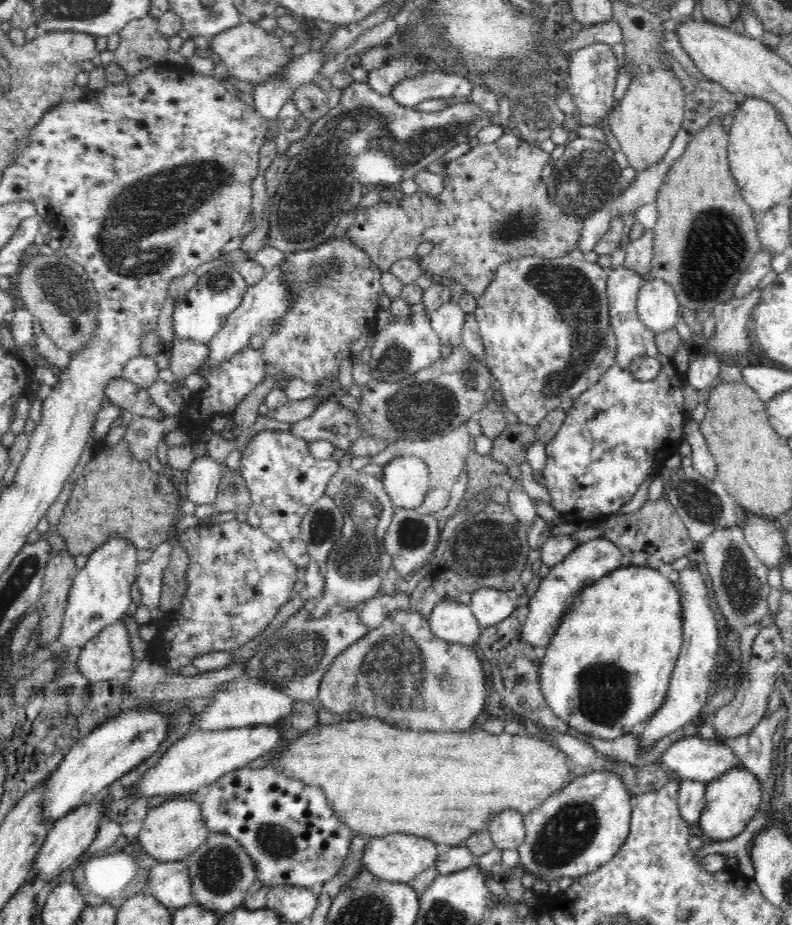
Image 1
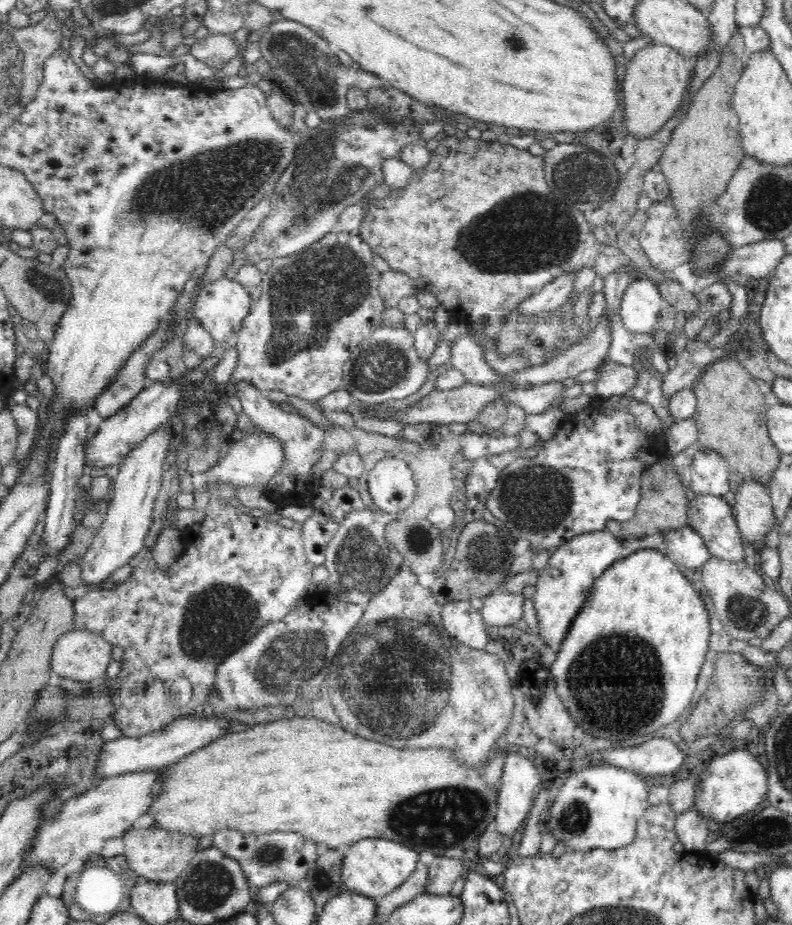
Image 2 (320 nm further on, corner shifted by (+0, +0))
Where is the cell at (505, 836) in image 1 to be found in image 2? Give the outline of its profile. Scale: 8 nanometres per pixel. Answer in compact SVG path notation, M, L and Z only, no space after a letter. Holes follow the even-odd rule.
M509 751L510 756L505 759L503 775L500 779L500 794L498 794L498 808L494 820L495 828L504 835L511 835L521 830L521 826L528 819L533 808L534 792L538 788L540 775L532 761L530 754L520 751Z

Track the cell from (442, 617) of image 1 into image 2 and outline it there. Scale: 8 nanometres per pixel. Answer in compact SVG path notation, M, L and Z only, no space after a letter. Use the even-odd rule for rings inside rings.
M453 600L441 608L441 619L446 632L457 642L475 649L484 649L488 640L487 625L469 600Z

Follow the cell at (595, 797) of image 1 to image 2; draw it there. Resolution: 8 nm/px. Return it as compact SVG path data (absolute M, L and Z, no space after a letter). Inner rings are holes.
M594 761L588 768L578 768L567 778L559 790L553 794L553 802L548 805L543 825L555 838L565 843L568 851L589 851L590 849L614 850L630 844L637 831L637 822L649 808L648 784L644 777L623 768L614 768L602 762L602 766Z

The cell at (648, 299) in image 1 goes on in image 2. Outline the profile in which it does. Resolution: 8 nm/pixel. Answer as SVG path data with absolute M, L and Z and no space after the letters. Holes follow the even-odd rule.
M634 279L624 291L620 318L630 333L653 333L658 329L664 310L664 300L653 281Z

